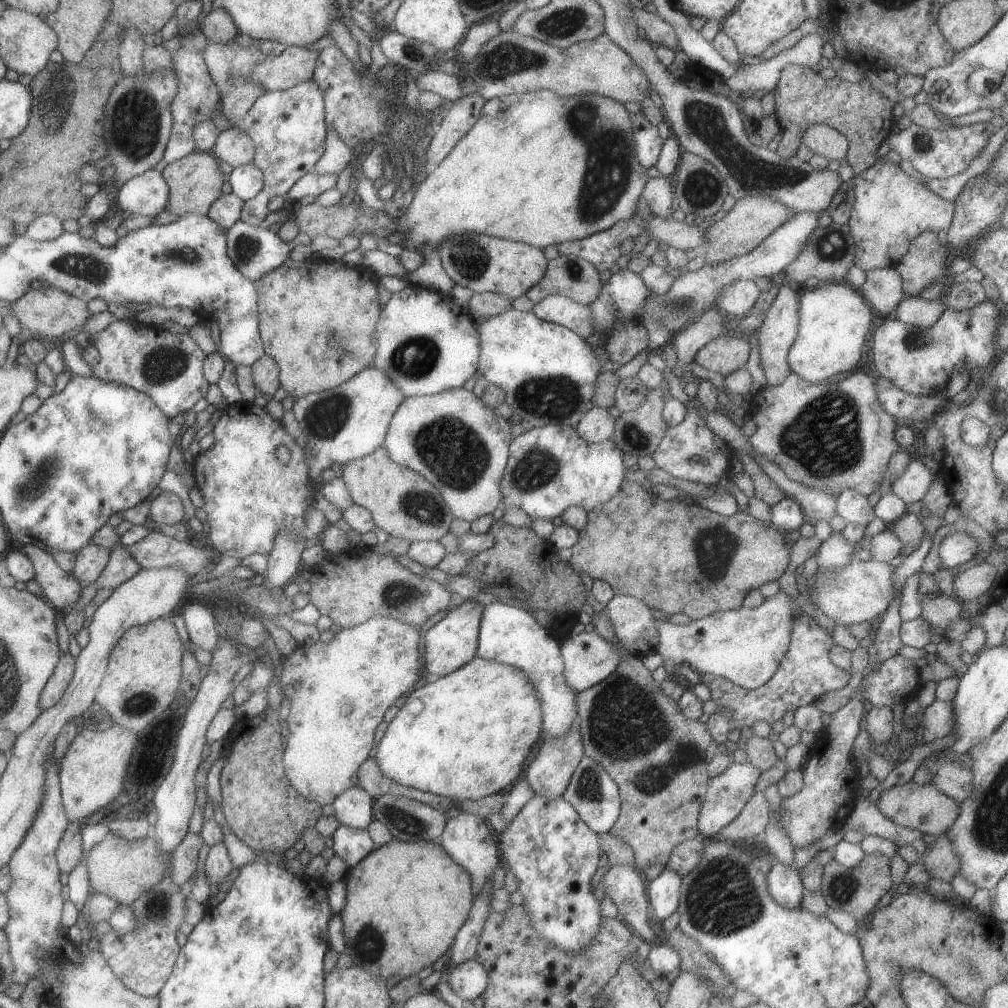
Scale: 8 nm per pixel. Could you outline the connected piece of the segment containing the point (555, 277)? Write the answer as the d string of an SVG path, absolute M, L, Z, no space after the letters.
M572 254L557 255L546 261L546 271L541 280L525 292L533 304L545 296L559 295L588 305L601 290L600 275L589 262Z

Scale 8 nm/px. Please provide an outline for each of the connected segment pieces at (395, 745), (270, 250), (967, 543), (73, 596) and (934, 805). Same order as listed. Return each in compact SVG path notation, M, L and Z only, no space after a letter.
M473 657L467 664L428 682L407 696L377 743L377 768L389 780L448 800L477 800L502 793L522 777L526 760L542 740L541 704L527 676L507 664Z
M241 220L233 222L231 228L226 230L225 236L227 254L233 266L241 276L252 282L261 280L261 276L265 276L265 272L271 272L279 268L281 264L285 264L293 250L291 245L279 238L278 233L274 233L270 229L249 226Z
M953 532L945 536L939 544L939 560L942 568L955 568L970 558L976 557L979 544L973 536L963 532Z
M24 545L23 552L32 562L33 580L56 611L73 606L79 600L83 585L72 574L63 571L49 553L37 545Z
M911 780L904 784L895 784L881 791L876 807L891 822L899 824L899 826L915 828L923 835L931 834L934 838L949 830L949 826L959 816L959 804L953 798L939 792L939 788L935 788L933 785L915 784Z

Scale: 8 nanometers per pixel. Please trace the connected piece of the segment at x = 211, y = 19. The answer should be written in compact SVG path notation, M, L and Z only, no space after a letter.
M221 7L211 9L200 22L200 34L203 34L209 43L231 43L239 34L231 16Z

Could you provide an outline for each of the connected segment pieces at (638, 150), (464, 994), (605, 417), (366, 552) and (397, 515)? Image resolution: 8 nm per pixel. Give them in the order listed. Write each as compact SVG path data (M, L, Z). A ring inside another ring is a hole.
M643 113L632 114L631 122L633 122L633 146L637 162L645 169L655 166L662 147L657 127L653 126Z
M469 958L465 962L459 962L453 968L449 967L443 974L443 979L459 998L472 1001L485 990L488 976L485 968L477 960Z
M591 407L574 426L577 434L589 443L602 443L611 438L615 430L615 420L607 408Z
M362 546L349 548L341 554L328 554L322 563L314 567L309 576L310 603L317 608L321 616L327 616L333 624L341 626L341 628L351 628L363 624L371 617L389 617L409 624L409 626L420 627L437 612L447 611L451 598L449 597L450 592L446 590L445 586L428 577L421 577L411 572L399 564L393 555L388 550L386 550L386 554L383 554L379 550Z
M382 446L357 460L341 464L341 478L352 504L368 510L374 526L387 532L388 536L406 538L410 542L439 540L448 532L454 518L437 489L409 468L395 464Z

